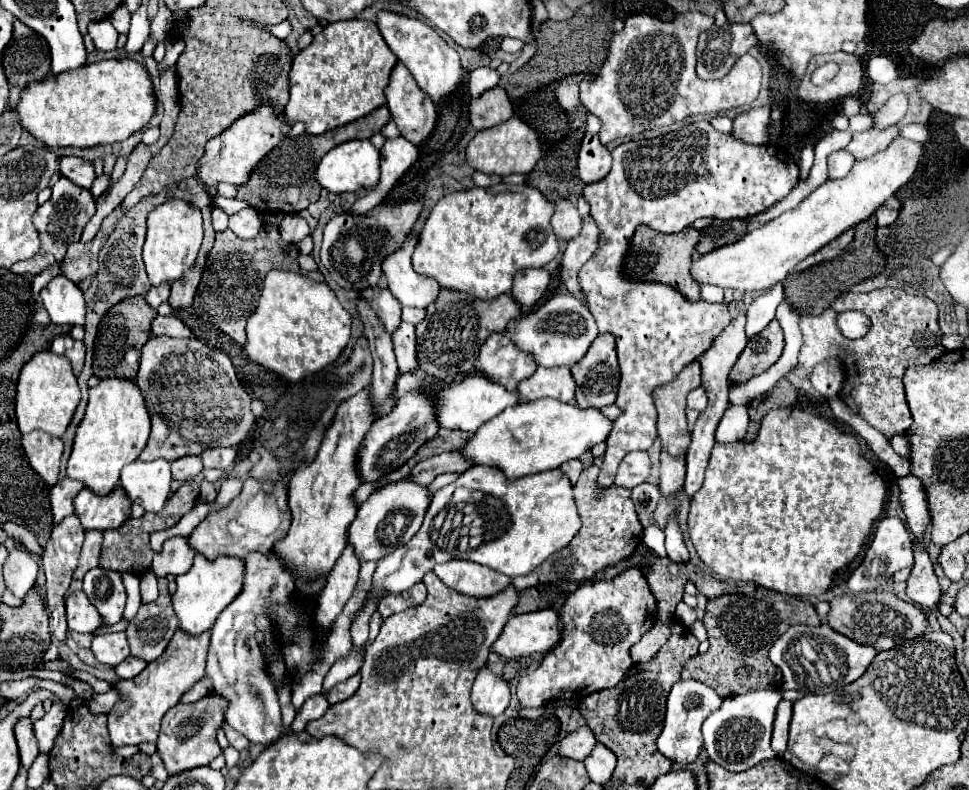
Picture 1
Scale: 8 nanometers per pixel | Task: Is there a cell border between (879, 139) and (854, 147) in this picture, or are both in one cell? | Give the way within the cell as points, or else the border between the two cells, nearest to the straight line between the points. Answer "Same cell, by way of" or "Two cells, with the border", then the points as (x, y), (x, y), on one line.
Same cell, by way of (867, 149)

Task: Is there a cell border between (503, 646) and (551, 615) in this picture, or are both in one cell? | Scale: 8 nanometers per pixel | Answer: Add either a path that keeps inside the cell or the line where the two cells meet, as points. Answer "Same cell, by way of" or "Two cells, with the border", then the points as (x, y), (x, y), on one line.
Same cell, by way of (528, 636)

